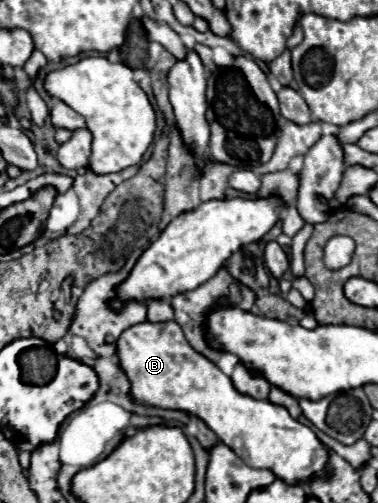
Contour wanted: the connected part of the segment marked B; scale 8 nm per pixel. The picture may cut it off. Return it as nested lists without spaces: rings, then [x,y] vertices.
[[[144,321],[126,329],[116,341],[116,355],[120,369],[130,381],[130,397],[134,403],[184,411],[202,419],[244,463],[256,469],[270,469],[286,483],[302,483],[326,473],[328,451],[314,431],[292,419],[280,405],[240,395],[232,387],[230,377],[190,347],[176,321]]]

